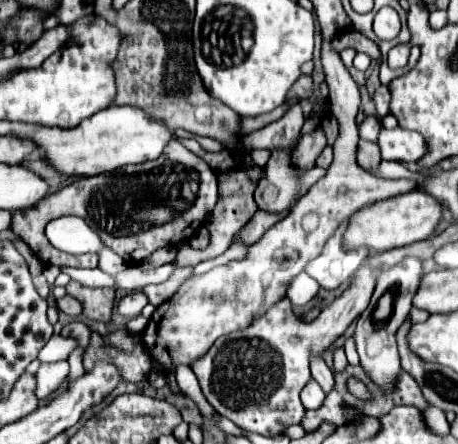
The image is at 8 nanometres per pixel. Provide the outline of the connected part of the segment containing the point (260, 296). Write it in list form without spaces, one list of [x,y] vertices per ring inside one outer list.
[[[331,41],[323,43],[321,61],[329,85],[331,113],[339,123],[339,135],[333,143],[335,159],[327,169],[327,175],[319,179],[295,203],[289,217],[273,225],[255,245],[249,247],[249,255],[245,261],[229,263],[227,267],[215,267],[205,275],[193,275],[191,279],[187,279],[171,297],[171,301],[155,309],[139,339],[129,335],[125,329],[117,329],[103,337],[105,349],[119,349],[125,355],[131,355],[135,347],[141,345],[149,353],[151,361],[159,367],[173,393],[181,393],[175,381],[175,369],[179,365],[195,363],[195,359],[201,359],[221,335],[245,329],[247,323],[261,317],[263,311],[269,311],[273,303],[281,301],[287,295],[287,287],[291,285],[293,277],[305,271],[309,259],[315,259],[321,253],[321,247],[325,245],[329,235],[333,235],[333,231],[347,217],[351,217],[365,205],[417,189],[415,181],[379,179],[359,167],[355,159],[359,143],[359,129],[355,121],[361,105],[359,87],[349,75],[349,71],[343,67],[341,57],[331,49]]]

